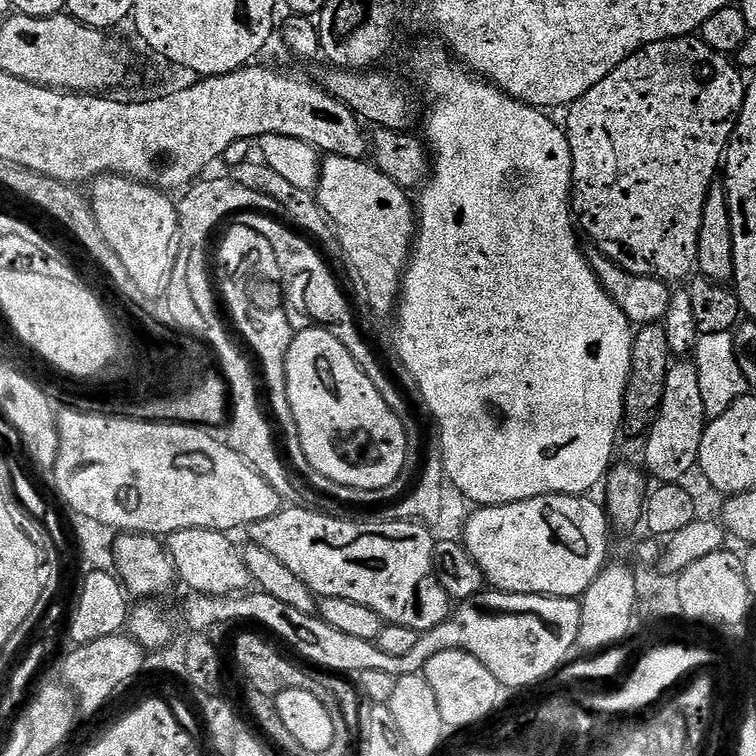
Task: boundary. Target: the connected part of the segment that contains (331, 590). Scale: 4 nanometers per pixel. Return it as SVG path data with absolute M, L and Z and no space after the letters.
M284 506L281 507L278 514L274 514L274 518L266 518L262 522L249 524L246 535L249 536L247 539L251 543L262 546L262 550L266 550L274 558L278 558L278 562L282 562L282 566L286 566L286 570L290 570L290 574L294 574L294 578L302 578L302 582L306 582L308 589L315 592L317 597L346 598L346 602L358 602L358 606L370 606L370 610L374 610L374 614L381 616L387 623L406 626L417 634L430 630L441 624L454 608L448 591L442 587L440 579L436 576L437 537L432 537L433 529L431 527L417 523L415 520L389 520L387 518L381 520L381 524L359 524L356 520L339 520L336 516L323 516L320 512L311 512L308 506Z

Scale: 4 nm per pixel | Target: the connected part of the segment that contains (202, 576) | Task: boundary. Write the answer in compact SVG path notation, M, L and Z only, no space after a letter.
M205 528L178 530L167 537L168 557L176 568L179 583L202 596L234 596L243 593L250 584L248 571L241 549L232 545L232 539L231 535Z

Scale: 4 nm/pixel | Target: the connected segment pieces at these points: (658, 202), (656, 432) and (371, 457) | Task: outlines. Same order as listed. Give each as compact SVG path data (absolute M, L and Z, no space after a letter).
M699 35L679 36L640 48L630 58L626 58L626 62L606 74L606 78L602 78L598 86L582 94L582 98L575 100L567 109L566 135L572 151L572 215L579 231L596 243L593 244L595 251L601 252L603 256L636 276L649 276L665 282L684 279L687 281L697 271L698 230L702 230L702 210L706 206L708 192L721 171L728 142L736 131L736 121L739 120L744 105L746 80L740 75L741 69L725 53L710 50L710 46L706 46L706 42Z
M677 359L670 364L666 374L661 408L647 433L648 442L644 448L645 469L657 479L657 483L681 483L688 470L697 467L705 423L698 370L691 359Z
M323 326L308 327L312 328L306 329L305 332L297 331L293 335L292 345L285 358L285 376L286 390L289 392L290 410L294 414L294 422L298 426L300 445L310 462L310 466L314 466L317 477L323 478L325 476L326 479L333 480L333 485L342 488L382 490L383 488L393 487L397 483L395 480L409 467L406 462L409 439L402 422L398 418L398 414L394 414L394 410L390 410L390 406L386 406L386 398L382 398L382 394L378 394L378 390L374 390L374 382L370 382L370 378L366 378L366 374L360 369L358 362L354 362L350 350L346 350L346 346L342 346L342 342L338 342L338 338L334 338L334 334L330 334L327 328Z

